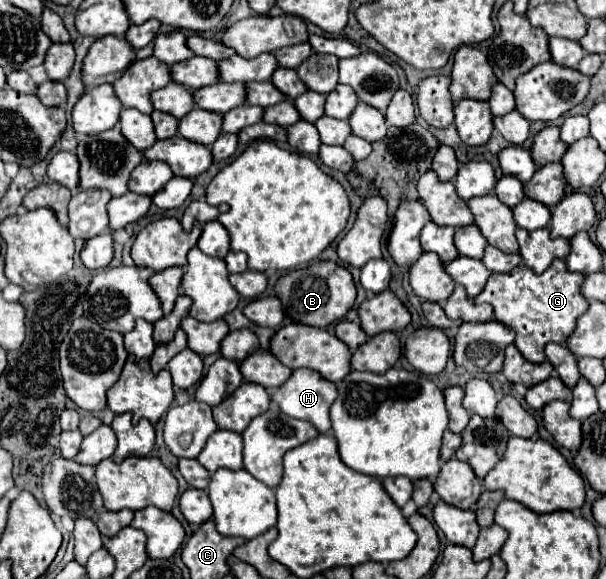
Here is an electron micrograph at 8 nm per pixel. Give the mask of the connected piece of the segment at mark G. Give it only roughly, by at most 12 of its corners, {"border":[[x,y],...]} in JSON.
{"border":[[564,259],[542,275],[518,265],[492,273],[474,301],[516,331],[542,363],[564,345],[590,303]]}

